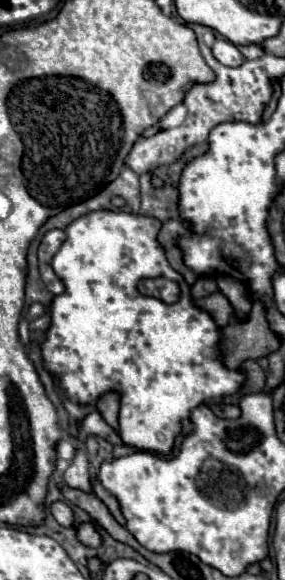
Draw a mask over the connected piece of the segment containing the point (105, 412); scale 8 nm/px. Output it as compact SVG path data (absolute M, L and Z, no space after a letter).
M105 394L103 398L99 398L97 412L115 432L119 432L119 396L117 394Z

